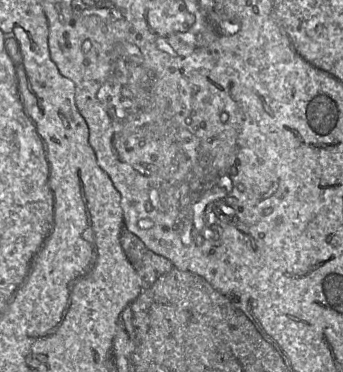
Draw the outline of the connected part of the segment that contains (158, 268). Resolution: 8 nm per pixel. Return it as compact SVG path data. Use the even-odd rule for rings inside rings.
M123 215L123 226L121 229L121 245L123 247L127 259L129 260L129 262L131 263L131 265L133 266L133 268L135 269L136 273L139 276L141 291L143 289L150 288L160 276L170 272L173 269L173 264L169 259L165 258L162 255L158 255L153 251L151 251L150 249L148 249L136 235L131 233L127 229L127 227L124 226L124 215Z

